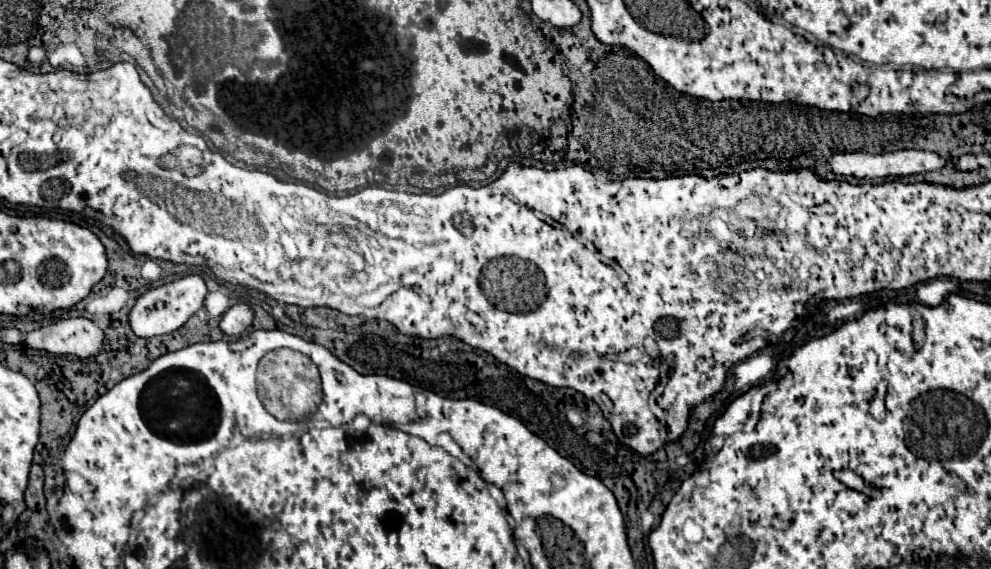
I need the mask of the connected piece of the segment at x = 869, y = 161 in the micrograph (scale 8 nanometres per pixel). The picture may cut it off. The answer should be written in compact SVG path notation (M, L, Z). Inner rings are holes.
M895 151L889 155L869 155L869 153L839 153L831 157L831 169L843 177L859 179L893 179L913 173L925 173L933 169L943 169L949 165L945 155L933 151Z

